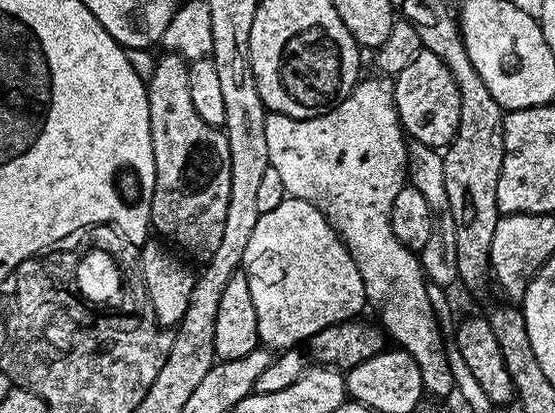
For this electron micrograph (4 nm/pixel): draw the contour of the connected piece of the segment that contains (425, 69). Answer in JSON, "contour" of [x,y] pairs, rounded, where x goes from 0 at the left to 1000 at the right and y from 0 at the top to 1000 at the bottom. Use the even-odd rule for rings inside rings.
{"contour":[[[755,123],[723,177],[710,184],[714,274],[732,324],[786,361],[804,358],[820,339],[831,293],[831,225],[816,177],[787,138],[787,128]]]}

